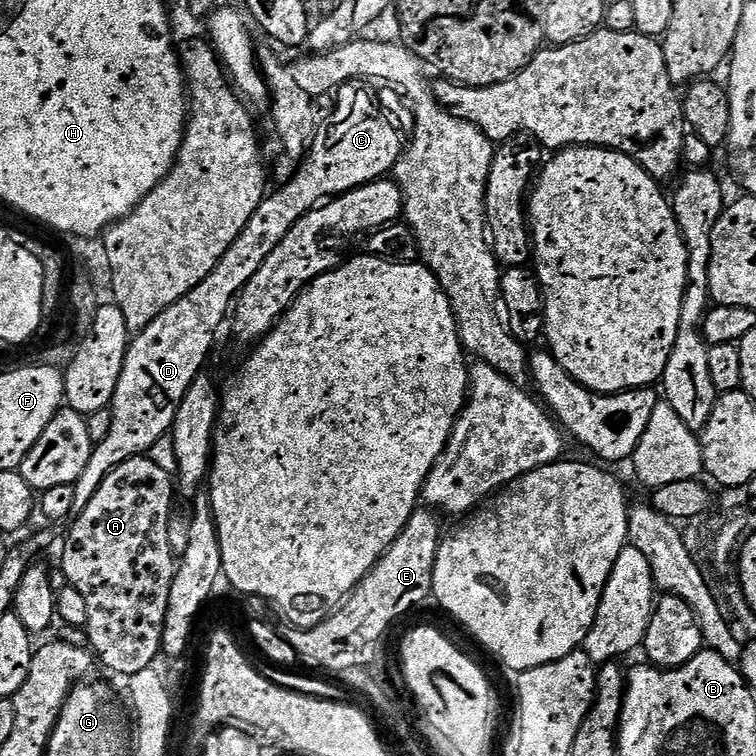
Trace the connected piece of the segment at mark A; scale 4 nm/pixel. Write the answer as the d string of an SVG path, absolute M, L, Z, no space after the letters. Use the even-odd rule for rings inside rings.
M139 455L130 458L128 461L118 465L98 486L97 492L90 499L90 504L85 508L80 508L78 515L71 521L72 529L68 532L68 541L64 544L64 557L60 560L60 568L64 571L67 583L74 590L78 590L82 594L82 598L86 598L86 606L88 607L88 626L86 635L88 635L87 643L90 645L91 651L95 653L100 660L112 672L117 672L123 678L129 678L139 671L153 667L157 662L156 655L161 655L164 646L164 623L166 622L166 612L170 606L170 588L176 577L176 565L178 563L177 553L172 553L172 496L174 498L174 480L168 472L160 464L155 464L152 460L147 460L147 455Z

